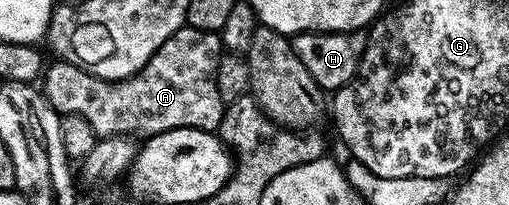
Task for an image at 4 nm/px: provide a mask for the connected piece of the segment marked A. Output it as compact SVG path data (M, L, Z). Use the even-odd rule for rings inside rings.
M183 27L175 31L168 39L164 39L164 43L158 48L156 55L152 55L152 59L148 59L145 67L128 79L124 79L123 81L105 81L96 75L86 72L86 70L81 69L78 65L73 65L61 59L54 59L51 60L51 65L49 62L49 64L45 66L44 76L40 81L40 88L42 94L46 97L46 102L49 103L58 114L71 113L72 115L80 115L84 119L88 119L88 123L92 123L92 131L99 138L129 137L133 135L135 138L145 139L147 137L154 137L157 133L172 131L173 129L205 129L207 131L214 131L217 130L218 124L222 122L224 112L224 103L220 99L220 91L216 91L216 71L218 70L218 64L222 56L224 56L224 48L222 38L218 33L209 33L208 31Z

